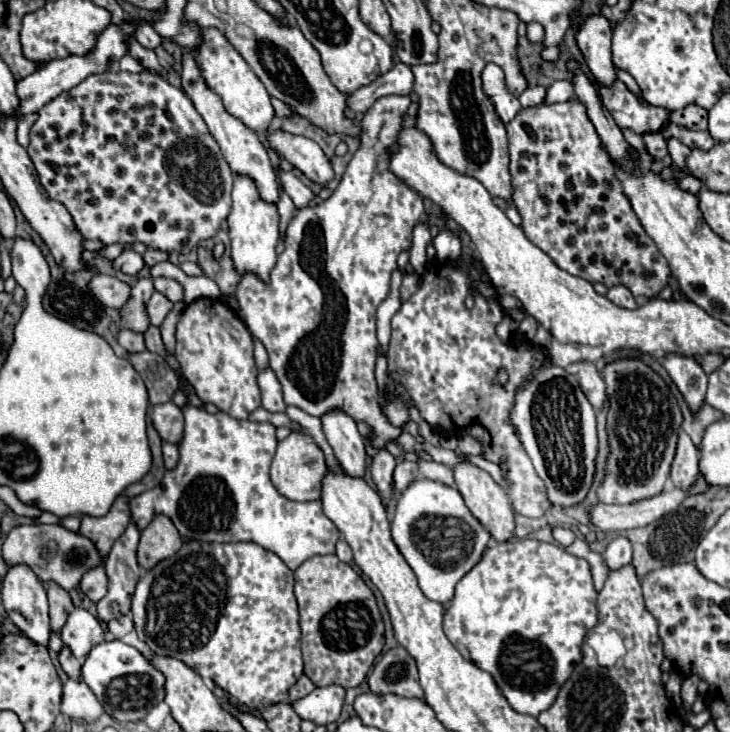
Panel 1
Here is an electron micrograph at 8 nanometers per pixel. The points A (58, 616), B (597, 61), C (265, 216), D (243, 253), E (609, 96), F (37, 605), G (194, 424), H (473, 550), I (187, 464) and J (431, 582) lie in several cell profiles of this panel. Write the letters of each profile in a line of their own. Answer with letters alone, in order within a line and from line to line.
A
B
C D
E
F
G I
H J

